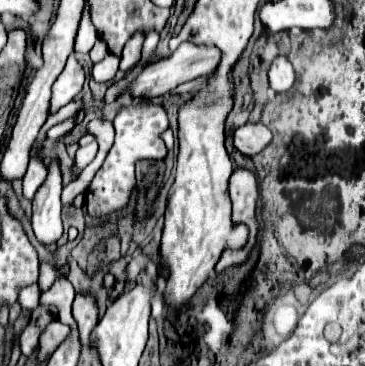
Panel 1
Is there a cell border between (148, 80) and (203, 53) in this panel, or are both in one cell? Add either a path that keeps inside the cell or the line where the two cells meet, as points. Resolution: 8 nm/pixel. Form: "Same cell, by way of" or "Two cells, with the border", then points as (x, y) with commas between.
Same cell, by way of (175, 70)

